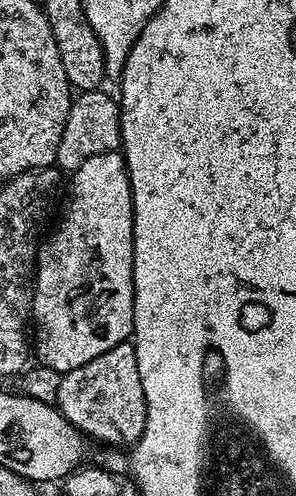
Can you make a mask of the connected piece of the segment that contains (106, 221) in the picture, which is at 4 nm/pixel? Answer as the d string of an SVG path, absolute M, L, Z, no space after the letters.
M119 151L106 154L94 154L94 158L86 158L82 166L71 173L72 201L64 212L64 221L51 229L50 235L41 243L40 251L36 254L36 283L32 293L32 315L34 321L34 356L45 368L53 368L55 372L66 373L78 370L78 366L86 366L98 354L106 354L114 346L125 343L133 335L132 319L134 318L134 282L132 281L132 187L128 181L128 167L124 165L123 155Z

